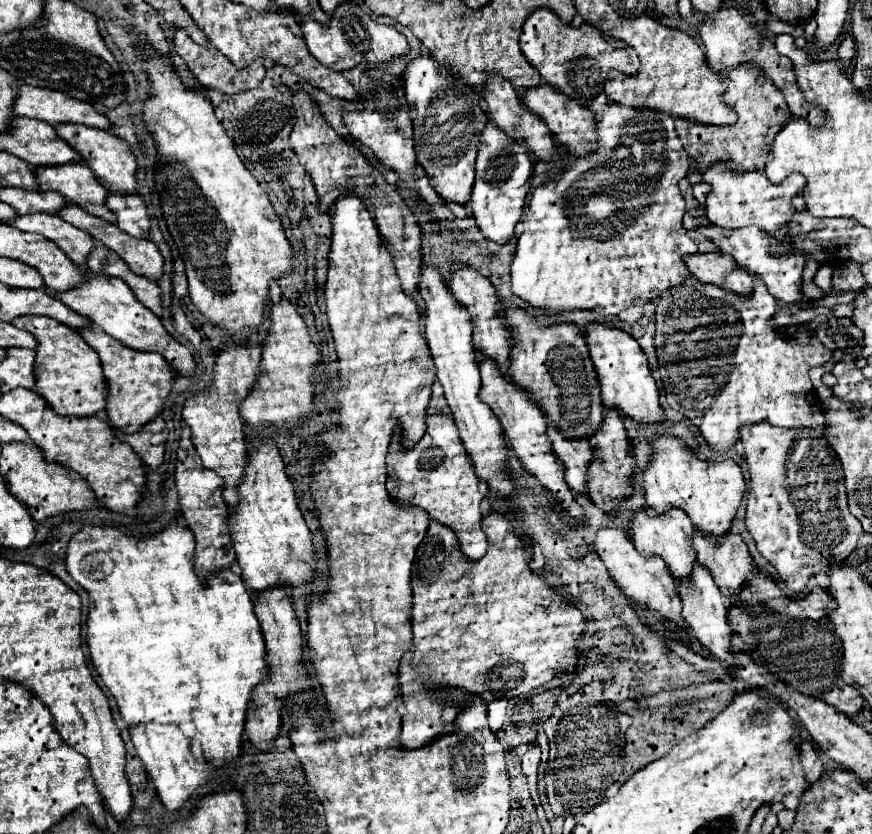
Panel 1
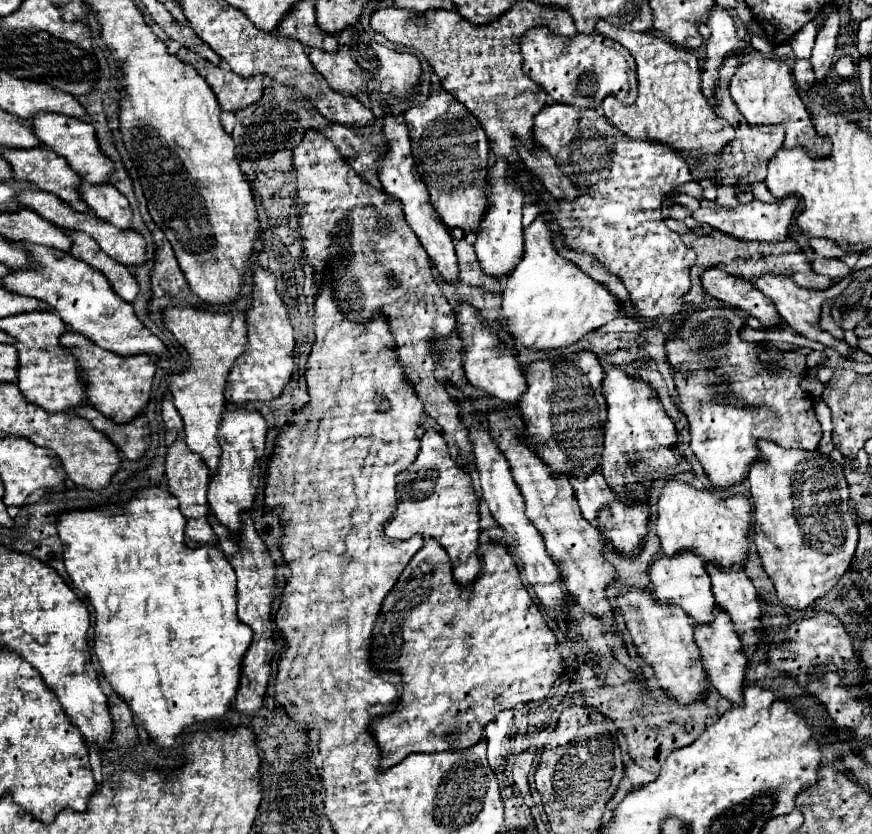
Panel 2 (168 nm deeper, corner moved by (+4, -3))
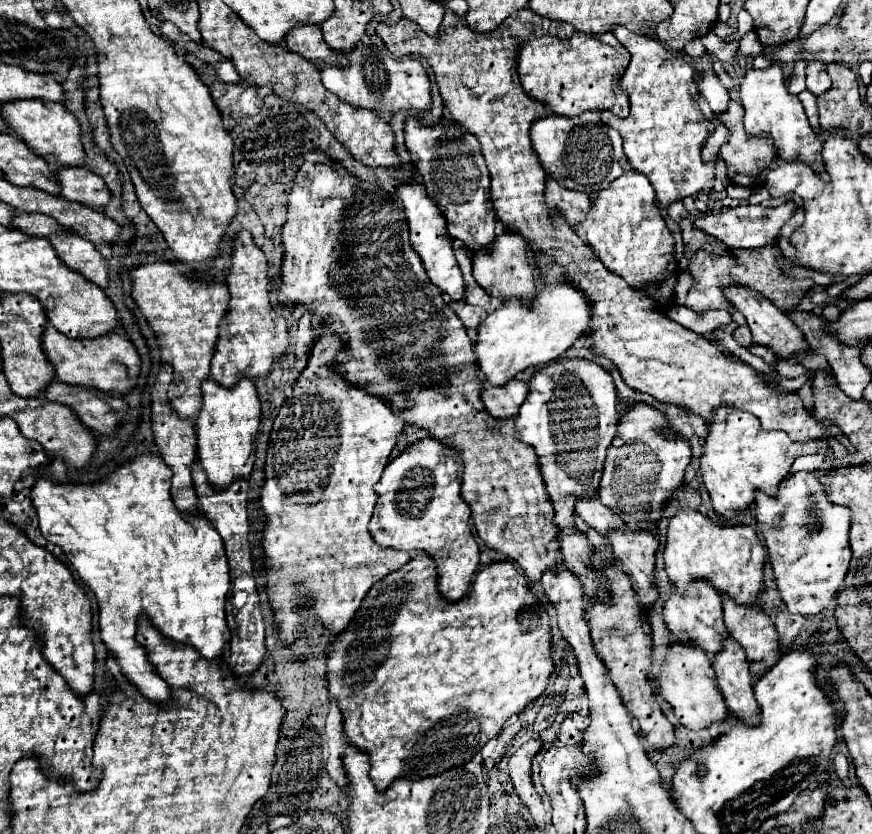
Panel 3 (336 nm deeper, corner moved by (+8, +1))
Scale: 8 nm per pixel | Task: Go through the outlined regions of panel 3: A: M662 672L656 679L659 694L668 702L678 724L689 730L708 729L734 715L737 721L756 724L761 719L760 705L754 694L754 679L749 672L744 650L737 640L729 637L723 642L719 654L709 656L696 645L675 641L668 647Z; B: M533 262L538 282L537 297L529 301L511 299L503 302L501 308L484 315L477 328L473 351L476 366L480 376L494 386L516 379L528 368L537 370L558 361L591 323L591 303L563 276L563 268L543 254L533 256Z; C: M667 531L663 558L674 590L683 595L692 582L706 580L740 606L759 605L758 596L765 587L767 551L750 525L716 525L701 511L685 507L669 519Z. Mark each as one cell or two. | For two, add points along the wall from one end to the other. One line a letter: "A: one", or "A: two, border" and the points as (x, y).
A: two, border (711, 656), (711, 666), (715, 674), (716, 683), (727, 710), (731, 714)
B: one
C: one

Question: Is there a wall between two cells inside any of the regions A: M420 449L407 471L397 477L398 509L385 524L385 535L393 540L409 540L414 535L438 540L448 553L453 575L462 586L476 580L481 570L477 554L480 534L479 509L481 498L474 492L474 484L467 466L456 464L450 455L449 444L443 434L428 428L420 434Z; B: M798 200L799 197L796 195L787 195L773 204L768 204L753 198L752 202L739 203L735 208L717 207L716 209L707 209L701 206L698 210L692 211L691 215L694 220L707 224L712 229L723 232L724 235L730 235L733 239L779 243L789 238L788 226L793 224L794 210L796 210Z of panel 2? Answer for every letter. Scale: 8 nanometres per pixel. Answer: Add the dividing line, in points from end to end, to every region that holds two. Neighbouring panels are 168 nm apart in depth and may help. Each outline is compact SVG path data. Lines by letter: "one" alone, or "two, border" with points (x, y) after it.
A: one
B: one

